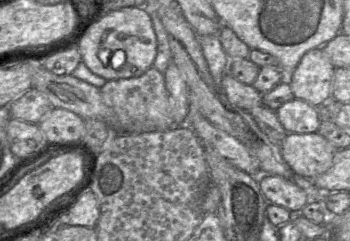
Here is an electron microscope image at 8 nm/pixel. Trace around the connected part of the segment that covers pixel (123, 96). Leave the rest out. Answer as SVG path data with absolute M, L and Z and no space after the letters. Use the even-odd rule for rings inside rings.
M154 66L138 77L107 80L100 90L104 102L112 107L118 116L120 132L117 133L162 131L175 127L164 73Z

